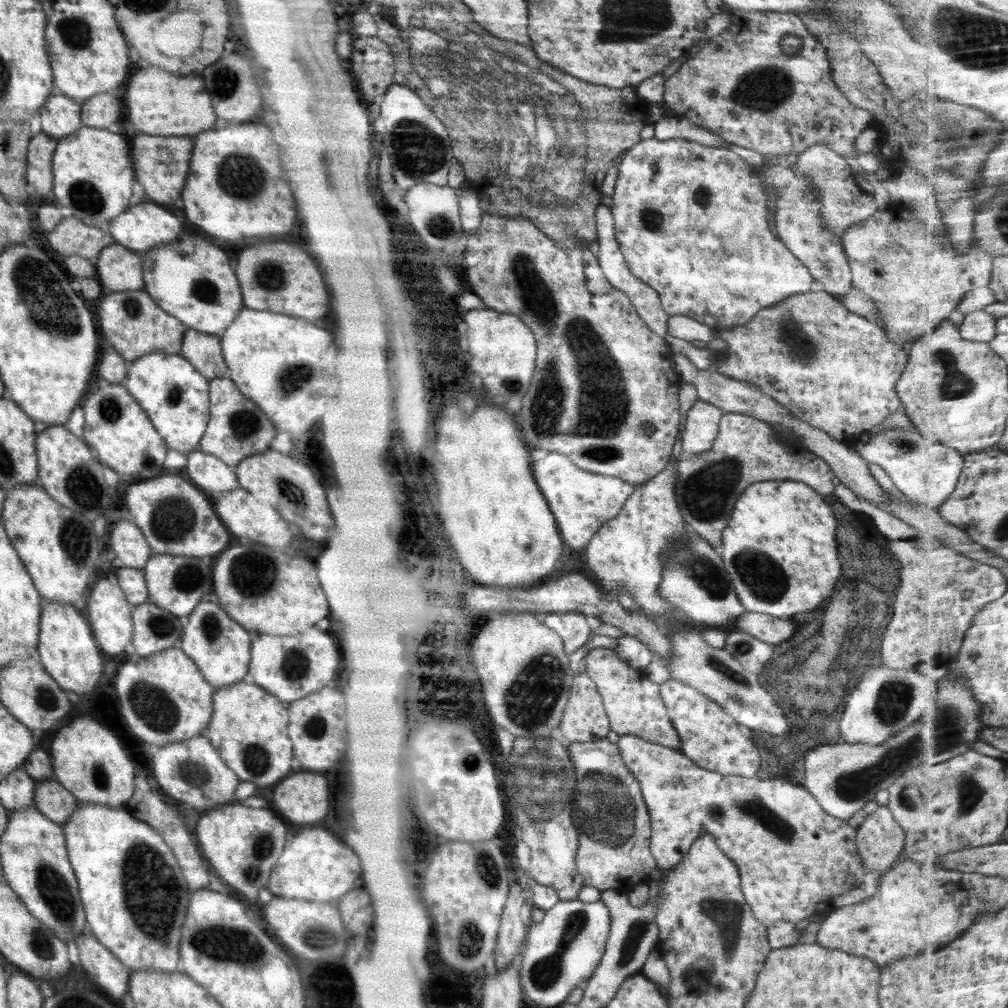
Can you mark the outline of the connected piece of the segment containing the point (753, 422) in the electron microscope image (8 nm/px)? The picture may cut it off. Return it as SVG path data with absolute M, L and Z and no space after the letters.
M723 413L713 447L697 455L682 452L679 458L675 474L675 499L678 508L685 522L693 528L693 532L707 540L717 551L722 548L722 531L730 522L735 502L752 483L766 480L793 480L807 484L823 497L833 494L835 487L832 481L835 474L825 460L800 446L782 442L764 421L745 414Z

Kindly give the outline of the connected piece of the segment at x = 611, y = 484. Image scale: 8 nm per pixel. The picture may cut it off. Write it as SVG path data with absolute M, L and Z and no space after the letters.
M548 452L544 458L532 462L531 469L556 519L560 536L574 550L585 548L595 532L622 510L625 502L636 490L635 485L622 479L582 470L568 457L556 452Z

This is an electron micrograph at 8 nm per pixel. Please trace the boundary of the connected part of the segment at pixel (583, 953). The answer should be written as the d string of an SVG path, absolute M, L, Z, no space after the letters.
M559 900L550 910L545 911L543 919L533 923L527 930L527 942L522 952L522 963L519 979L523 988L524 998L530 1004L538 1006L556 1006L567 1000L568 995L594 974L605 951L606 941L611 926L608 907L601 900L598 902L582 902L581 900Z

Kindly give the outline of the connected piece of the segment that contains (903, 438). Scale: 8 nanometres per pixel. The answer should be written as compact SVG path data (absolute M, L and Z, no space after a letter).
M888 429L874 433L864 448L858 450L858 454L868 463L877 464L882 468L895 484L895 487L912 504L928 506L929 509L940 508L946 504L950 496L957 490L964 471L964 457L958 449L942 443L937 437L929 438L918 434L915 429Z

